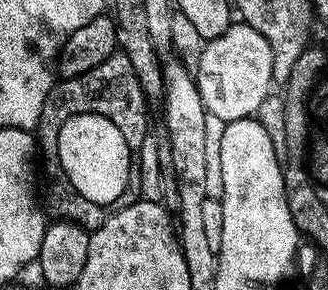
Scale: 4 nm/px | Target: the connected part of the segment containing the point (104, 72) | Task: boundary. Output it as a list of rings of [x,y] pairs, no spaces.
[[[122,52],[110,54],[104,62],[97,64],[97,68],[93,68],[76,78],[62,79],[48,93],[43,111],[39,117],[37,142],[41,147],[41,158],[47,162],[47,174],[51,177],[51,190],[55,193],[55,202],[59,205],[60,212],[63,213],[60,215],[66,216],[70,221],[79,223],[80,226],[94,228],[103,223],[101,210],[97,206],[93,206],[97,200],[87,198],[75,186],[75,182],[71,180],[71,176],[69,176],[69,172],[63,164],[61,154],[49,150],[49,144],[53,146],[53,142],[55,142],[53,138],[57,138],[57,136],[53,136],[55,126],[57,126],[57,118],[61,118],[65,112],[69,112],[69,108],[75,108],[77,112],[83,112],[85,116],[103,118],[111,126],[121,128],[127,136],[139,136],[139,139],[144,142],[149,133],[149,127],[147,127],[149,103],[137,78],[137,72],[133,70],[133,64],[129,62],[129,56]]]

